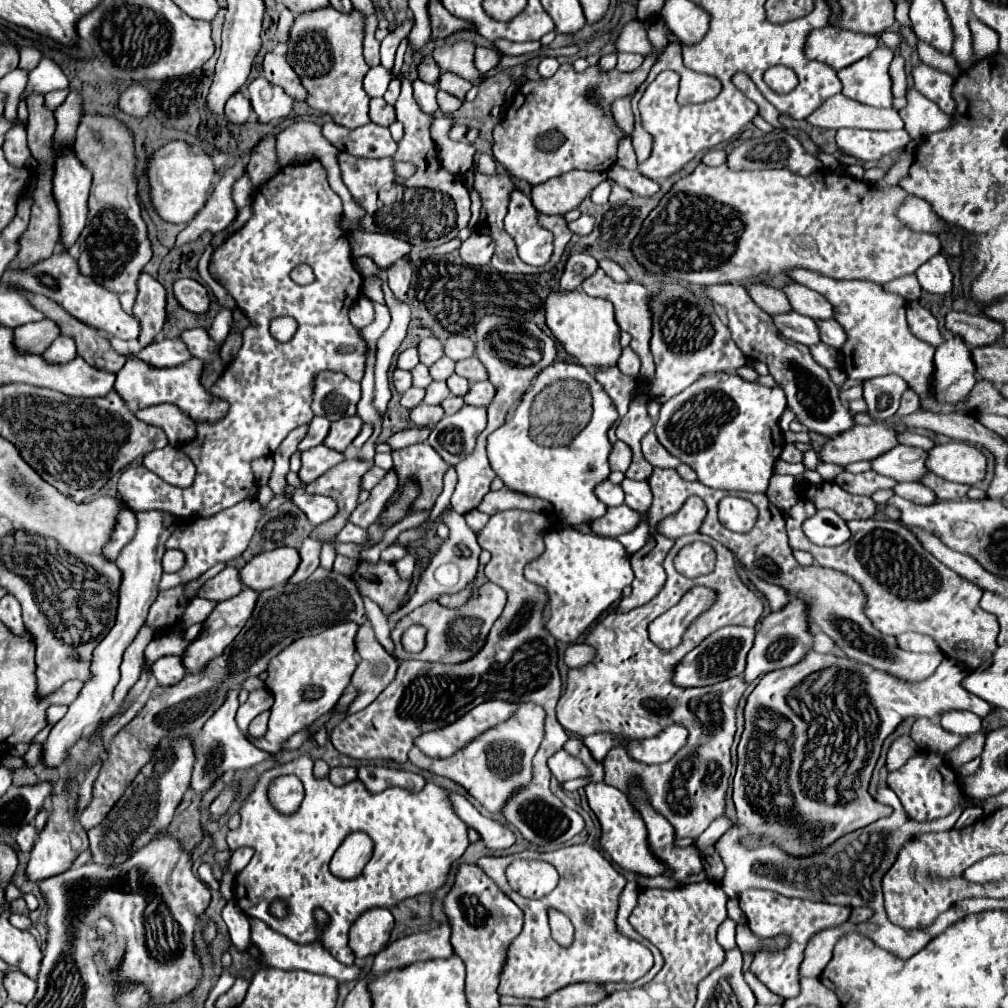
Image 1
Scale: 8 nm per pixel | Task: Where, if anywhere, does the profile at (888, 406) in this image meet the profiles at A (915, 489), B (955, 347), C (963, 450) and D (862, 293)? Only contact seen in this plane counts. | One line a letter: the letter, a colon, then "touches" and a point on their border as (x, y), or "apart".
A: apart
B: apart
C: apart
D: touches (890, 374)

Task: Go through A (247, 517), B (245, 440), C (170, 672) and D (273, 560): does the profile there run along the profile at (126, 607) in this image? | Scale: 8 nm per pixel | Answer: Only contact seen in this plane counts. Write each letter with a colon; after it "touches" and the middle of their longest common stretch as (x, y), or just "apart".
A: touches (170, 536)
B: touches (160, 511)
C: apart
D: apart

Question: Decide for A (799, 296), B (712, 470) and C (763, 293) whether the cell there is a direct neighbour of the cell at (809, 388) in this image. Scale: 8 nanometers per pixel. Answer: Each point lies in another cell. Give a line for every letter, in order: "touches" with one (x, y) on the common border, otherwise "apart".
A: apart
B: touches (784, 393)
C: touches (756, 302)

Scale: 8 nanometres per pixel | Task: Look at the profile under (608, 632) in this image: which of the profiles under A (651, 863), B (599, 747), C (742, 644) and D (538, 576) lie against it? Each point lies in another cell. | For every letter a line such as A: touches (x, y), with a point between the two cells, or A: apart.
A: touches (616, 788)
B: touches (604, 731)
C: touches (699, 644)
D: touches (595, 623)

